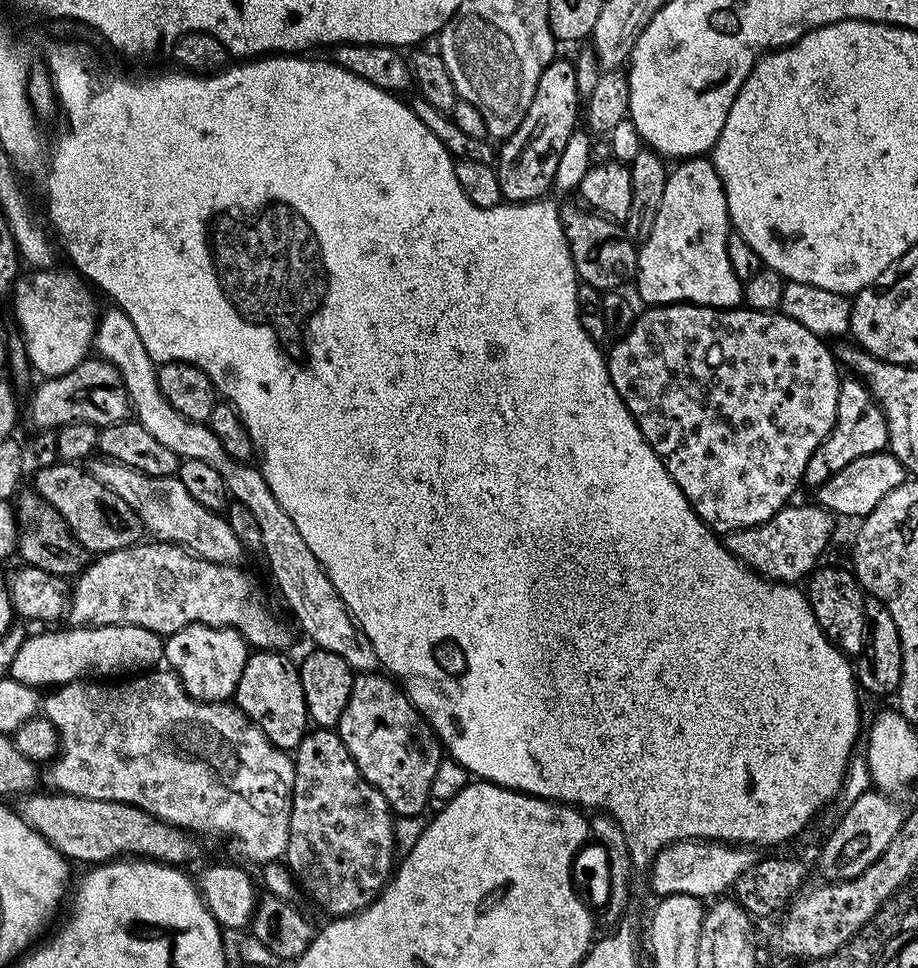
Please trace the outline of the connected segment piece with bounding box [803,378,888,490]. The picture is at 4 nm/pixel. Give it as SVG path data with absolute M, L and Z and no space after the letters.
M859 378L841 379L838 390L838 410L836 411L836 421L830 430L830 434L810 454L810 462L806 462L803 483L809 484L812 490L819 488L822 482L834 478L838 470L845 466L850 466L854 458L862 458L866 454L883 452L888 448L887 420L884 411L872 397L872 393Z

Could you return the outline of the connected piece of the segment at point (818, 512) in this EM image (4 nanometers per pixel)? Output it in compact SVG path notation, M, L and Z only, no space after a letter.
M788 504L775 513L770 519L752 528L737 529L723 537L725 548L733 553L745 567L759 572L761 576L775 583L796 584L803 581L819 563L818 558L823 554L834 530L836 522L833 513L817 504L810 506L794 506Z

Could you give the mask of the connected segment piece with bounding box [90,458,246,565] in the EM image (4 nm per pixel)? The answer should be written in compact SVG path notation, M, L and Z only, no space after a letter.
M96 458L92 462L92 476L98 478L102 486L110 486L110 490L114 490L114 494L118 494L118 498L122 498L122 502L126 502L134 514L138 514L149 537L166 544L179 544L192 555L215 564L239 565L240 559L246 556L246 550L238 542L234 530L230 530L227 519L219 512L206 510L206 506L198 506L198 502L190 498L186 486L182 486L179 475L147 476L107 458Z

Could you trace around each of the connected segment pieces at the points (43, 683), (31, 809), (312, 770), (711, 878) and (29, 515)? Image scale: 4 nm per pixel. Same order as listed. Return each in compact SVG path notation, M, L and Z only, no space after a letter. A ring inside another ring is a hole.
M107 624L105 628L64 626L61 632L29 635L14 657L10 676L32 688L44 690L85 678L120 678L125 674L140 674L155 669L161 660L161 637L145 628L129 624Z
M35 791L19 801L20 817L50 846L54 846L69 862L81 860L84 866L106 864L117 858L147 858L162 864L183 865L200 852L199 841L190 832L159 820L133 804L82 798L74 794L53 791L52 796Z
M313 727L294 749L288 845L283 854L296 883L332 918L352 916L376 902L394 871L394 813L358 770L339 731Z
M676 840L673 844L665 844L660 849L652 864L652 873L648 880L657 892L657 897L665 896L697 896L699 898L719 897L731 889L732 883L742 874L742 870L750 870L750 866L758 859L751 847L734 844L721 844L714 840Z
M34 490L17 491L14 497L14 507L18 517L18 531L16 534L16 552L23 563L30 568L46 570L55 576L75 578L88 567L90 554L74 538L74 534L66 526L56 511Z

